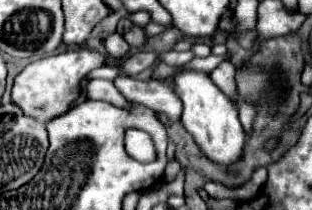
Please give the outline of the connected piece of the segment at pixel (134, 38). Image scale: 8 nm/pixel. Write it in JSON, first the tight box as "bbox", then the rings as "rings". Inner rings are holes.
{"bbox":[123,27,145,47],"rings":[[[133,27],[131,31],[123,33],[123,37],[125,37],[125,41],[131,43],[133,47],[141,47],[141,45],[145,43],[145,33],[143,33],[141,27]]]}

